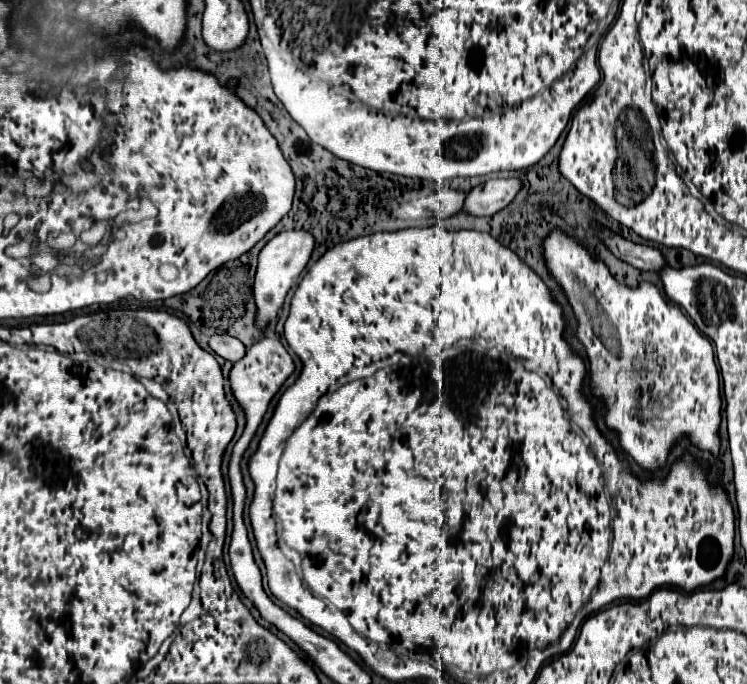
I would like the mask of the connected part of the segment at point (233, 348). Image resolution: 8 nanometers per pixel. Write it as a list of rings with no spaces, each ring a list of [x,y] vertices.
[[[215,334],[209,338],[209,346],[215,354],[219,354],[221,358],[229,360],[229,362],[237,362],[239,358],[245,356],[245,346],[243,342],[239,342],[237,338],[229,336],[229,334]]]

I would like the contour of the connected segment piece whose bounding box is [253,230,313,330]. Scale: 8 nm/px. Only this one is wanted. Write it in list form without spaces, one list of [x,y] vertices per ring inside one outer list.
[[[303,230],[281,232],[265,244],[265,248],[259,254],[259,266],[257,266],[257,274],[255,274],[255,286],[253,286],[255,306],[257,306],[255,328],[265,330],[277,318],[277,314],[285,302],[285,296],[287,296],[289,288],[293,286],[293,278],[297,278],[303,272],[303,268],[309,262],[311,252],[313,252],[313,238],[309,232],[303,232]]]

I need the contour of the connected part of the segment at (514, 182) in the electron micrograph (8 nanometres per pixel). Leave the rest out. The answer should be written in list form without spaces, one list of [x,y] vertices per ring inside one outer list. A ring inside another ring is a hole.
[[[517,178],[487,180],[467,192],[463,212],[469,216],[493,216],[515,198],[519,188],[521,182]]]

